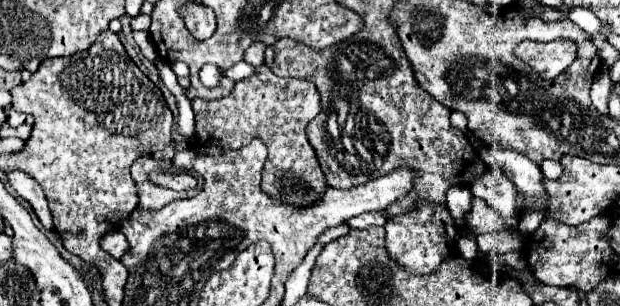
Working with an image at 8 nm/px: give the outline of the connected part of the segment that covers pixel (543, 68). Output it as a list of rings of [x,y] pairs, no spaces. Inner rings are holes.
[[[524,40],[515,48],[515,55],[534,68],[540,78],[554,80],[564,72],[577,57],[577,47],[570,40],[552,40],[548,44],[538,44]]]

